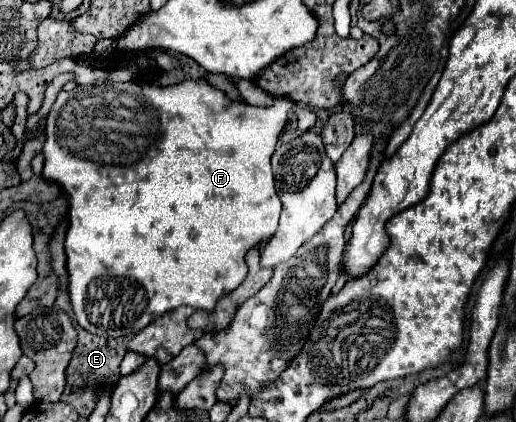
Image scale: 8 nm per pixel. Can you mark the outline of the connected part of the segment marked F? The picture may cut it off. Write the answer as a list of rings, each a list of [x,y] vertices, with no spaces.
[[[96,81],[92,85],[76,85],[72,91],[60,91],[48,117],[46,117],[46,141],[42,147],[44,169],[42,177],[48,183],[56,183],[68,195],[68,231],[64,239],[66,271],[68,271],[68,297],[76,321],[80,327],[102,337],[136,335],[152,319],[164,315],[182,305],[194,309],[212,311],[218,297],[234,291],[248,275],[244,255],[254,245],[264,245],[278,229],[280,199],[274,189],[274,173],[270,157],[278,143],[278,137],[288,121],[292,101],[274,99],[274,107],[252,107],[244,101],[232,101],[220,89],[204,81],[182,81],[170,87],[156,87],[146,83],[114,83]]]

